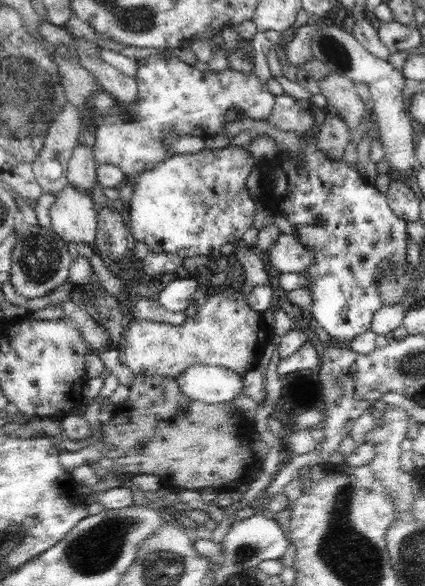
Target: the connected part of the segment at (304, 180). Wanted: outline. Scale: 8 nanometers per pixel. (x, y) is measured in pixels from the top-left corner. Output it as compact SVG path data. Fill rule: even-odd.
M284 93L276 97L276 107L264 121L282 131L296 132L300 137L301 149L305 155L305 162L302 162L300 158L290 156L287 149L278 145L276 153L266 158L263 164L270 160L278 161L278 163L270 163L270 167L280 169L280 171L272 171L264 175L265 181L275 179L275 182L267 187L267 190L274 194L274 201L276 201L276 206L271 208L273 214L288 218L294 226L294 234L314 252L314 265L302 273L309 278L306 288L311 291L313 299L313 306L308 314L309 320L322 337L337 343L348 343L356 335L370 330L373 315L383 306L382 298L378 294L378 286L374 281L383 277L385 268L393 264L400 264L400 266L406 264L407 221L392 211L384 194L378 191L375 185L372 186L361 178L355 163L346 163L343 159L334 161L316 147L314 139L318 137L320 129L314 130L315 117L310 106ZM311 130L314 130L314 134L306 138L306 132Z

